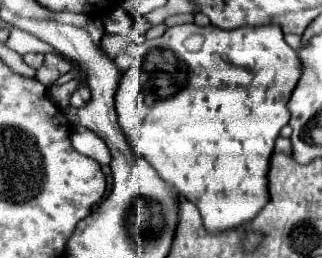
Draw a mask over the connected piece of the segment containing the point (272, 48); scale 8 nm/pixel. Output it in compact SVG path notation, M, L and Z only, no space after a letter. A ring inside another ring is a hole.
M184 24L184 26L172 26L164 32L164 36L146 40L146 54L142 56L138 66L132 66L124 76L116 92L116 112L118 112L118 124L124 136L128 138L134 154L138 158L144 158L164 182L168 182L180 196L186 200L194 202L196 208L202 214L204 228L210 234L222 234L232 228L238 228L246 222L250 222L270 200L268 192L268 168L270 168L270 156L274 152L274 142L280 134L280 130L290 122L288 114L288 98L292 96L292 90L296 88L296 82L300 78L300 60L298 54L284 42L284 34L280 26L270 24L270 26L242 26L236 30L222 30L218 26L206 26L200 28L196 24ZM198 36L200 46L188 46L188 40Z

